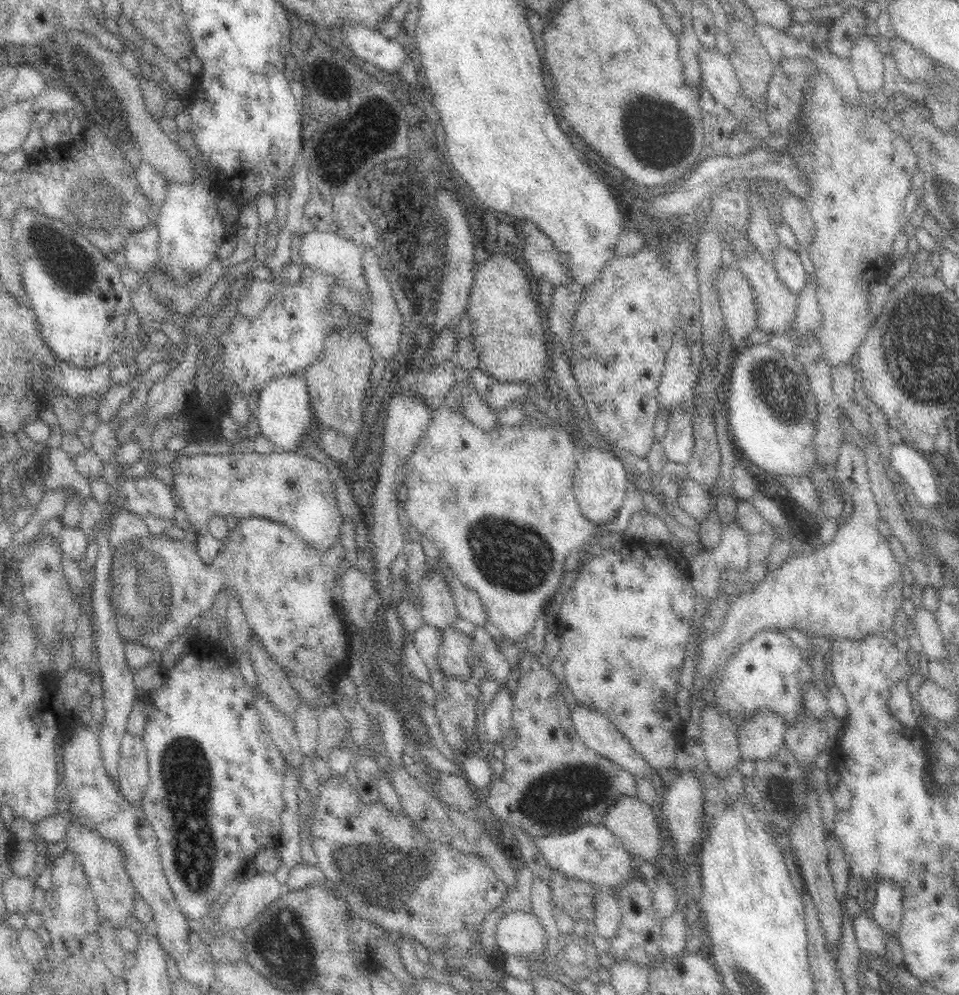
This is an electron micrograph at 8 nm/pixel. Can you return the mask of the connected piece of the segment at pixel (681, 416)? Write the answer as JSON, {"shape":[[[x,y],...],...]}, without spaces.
{"shape":[[[674,409],[667,420],[667,431],[661,440],[668,462],[687,465],[695,445],[695,429],[686,409]]]}

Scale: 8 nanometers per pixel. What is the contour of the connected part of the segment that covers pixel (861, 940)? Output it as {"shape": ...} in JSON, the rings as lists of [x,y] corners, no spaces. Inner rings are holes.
{"shape":[[[861,912],[855,916],[853,931],[860,953],[885,955],[885,932],[870,915]]]}

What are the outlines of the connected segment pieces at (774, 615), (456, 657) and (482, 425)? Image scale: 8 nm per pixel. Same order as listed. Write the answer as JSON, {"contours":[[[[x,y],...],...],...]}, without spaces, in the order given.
{"contours":[[[[843,441],[838,456],[838,472],[836,477],[842,481],[844,491],[854,503],[854,512],[844,526],[837,530],[834,542],[824,548],[815,548],[812,554],[792,555],[790,554],[784,564],[772,573],[767,573],[765,579],[751,590],[737,596],[729,608],[724,624],[702,640],[698,656],[694,662],[694,676],[692,676],[692,688],[690,688],[690,706],[694,701],[708,698],[708,686],[712,684],[715,674],[725,667],[743,644],[746,644],[756,633],[766,630],[778,630],[788,632],[790,629],[803,629],[812,632],[815,636],[821,635],[829,641],[838,638],[850,638],[852,640],[862,640],[869,635],[882,634],[887,630],[893,630],[894,616],[900,610],[903,601],[902,596],[901,564],[894,558],[893,549],[890,544],[891,539],[886,539],[882,535],[876,534],[869,544],[864,539],[867,535],[877,531],[880,524],[880,512],[876,505],[871,484],[867,476],[867,467],[862,450]]],[[[453,626],[447,628],[442,635],[440,646],[437,650],[437,662],[447,676],[466,676],[470,672],[470,644],[473,640],[463,630]]],[[[457,362],[454,364],[454,382],[462,395],[465,420],[484,431],[496,428],[495,410],[486,404],[476,390],[471,372]]]]}

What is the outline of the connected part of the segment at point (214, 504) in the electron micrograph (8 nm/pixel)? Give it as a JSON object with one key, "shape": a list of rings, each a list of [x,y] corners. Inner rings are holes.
{"shape":[[[161,446],[168,451],[171,462],[164,464],[172,473],[172,488],[179,495],[179,501],[188,515],[192,530],[204,532],[208,520],[215,515],[222,515],[228,521],[237,521],[248,517],[262,517],[283,524],[292,530],[307,546],[314,548],[321,555],[330,552],[339,540],[339,531],[342,524],[342,514],[337,506],[334,486],[326,468],[316,460],[305,458],[298,453],[268,453],[258,454],[256,451],[226,454],[204,454],[194,456],[179,455],[175,448],[170,451],[166,446]]]}

